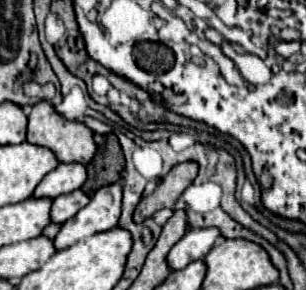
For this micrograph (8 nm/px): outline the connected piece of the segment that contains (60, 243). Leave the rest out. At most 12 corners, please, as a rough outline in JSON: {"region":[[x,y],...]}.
{"region":[[122,185],[100,187],[52,239],[58,251],[116,227]]}

